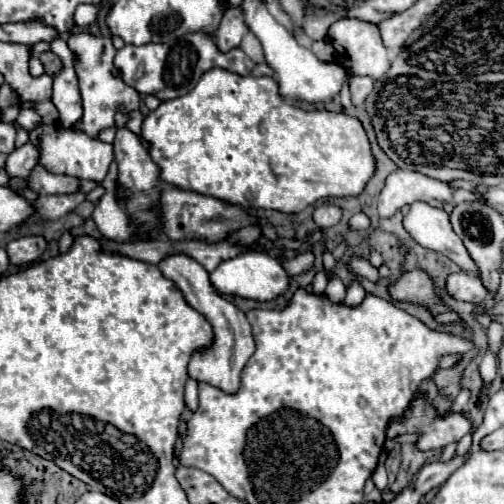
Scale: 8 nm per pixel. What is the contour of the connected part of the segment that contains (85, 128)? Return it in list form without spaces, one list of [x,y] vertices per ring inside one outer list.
[[[81,31],[81,33],[71,33],[67,45],[75,55],[73,65],[83,99],[83,115],[71,129],[97,139],[103,129],[115,125],[115,115],[119,111],[127,111],[127,113],[137,111],[141,103],[141,95],[133,87],[127,87],[127,83],[123,83],[121,79],[115,79],[111,75],[113,59],[117,53],[117,49],[111,43],[111,37],[101,37],[101,35],[91,35],[89,31]]]

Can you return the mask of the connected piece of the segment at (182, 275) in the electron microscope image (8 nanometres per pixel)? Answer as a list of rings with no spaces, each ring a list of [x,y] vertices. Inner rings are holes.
[[[173,253],[165,259],[161,259],[157,263],[157,267],[163,271],[163,275],[167,275],[167,279],[171,279],[181,293],[185,295],[185,301],[197,309],[201,315],[205,315],[205,319],[213,325],[215,331],[215,339],[213,345],[209,349],[205,349],[203,353],[195,353],[189,361],[189,377],[195,379],[197,383],[211,383],[213,387],[219,387],[221,391],[235,395],[241,387],[241,373],[243,367],[247,365],[247,359],[251,359],[251,355],[255,353],[255,339],[251,333],[251,325],[247,323],[247,317],[241,309],[237,309],[233,303],[229,303],[227,299],[223,299],[211,285],[209,281],[209,273],[189,255],[185,253]]]

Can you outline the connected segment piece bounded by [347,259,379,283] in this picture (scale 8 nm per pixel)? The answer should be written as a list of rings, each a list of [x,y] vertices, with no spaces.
[[[351,259],[351,261],[347,263],[347,267],[349,267],[349,269],[359,269],[359,271],[357,271],[359,275],[367,277],[367,279],[373,281],[373,283],[379,283],[379,273],[377,273],[377,269],[375,269],[369,261],[365,261],[365,259]]]

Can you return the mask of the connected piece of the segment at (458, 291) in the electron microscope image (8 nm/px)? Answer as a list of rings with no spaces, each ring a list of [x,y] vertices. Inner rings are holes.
[[[465,271],[451,273],[445,281],[445,291],[453,299],[467,301],[467,303],[483,303],[487,299],[487,289],[481,285],[481,279]]]

